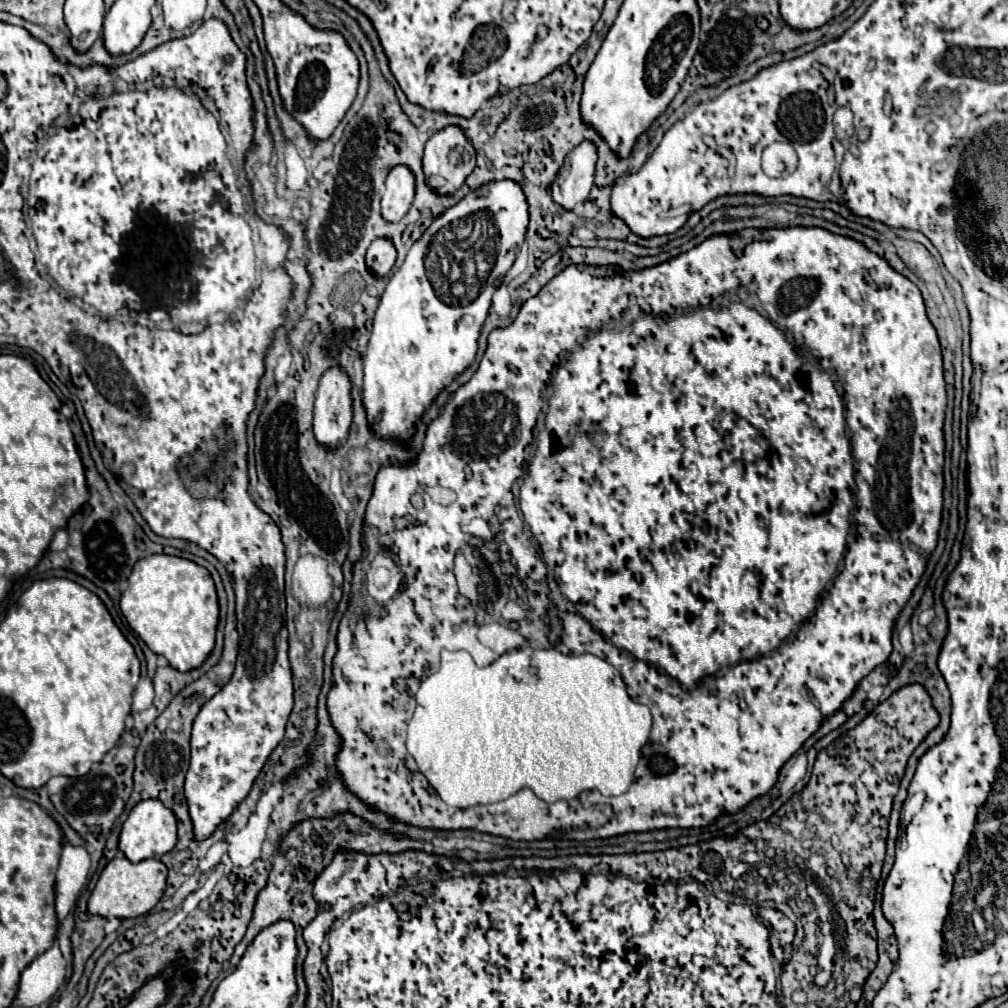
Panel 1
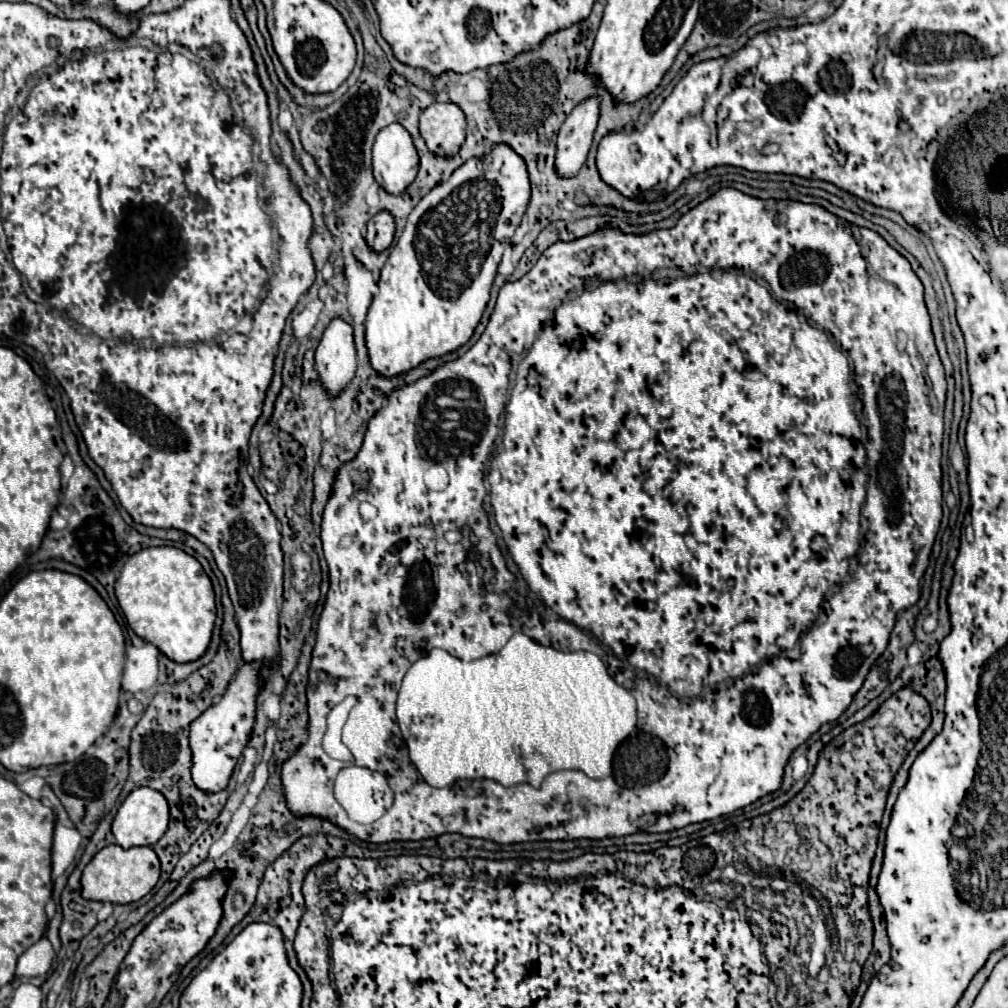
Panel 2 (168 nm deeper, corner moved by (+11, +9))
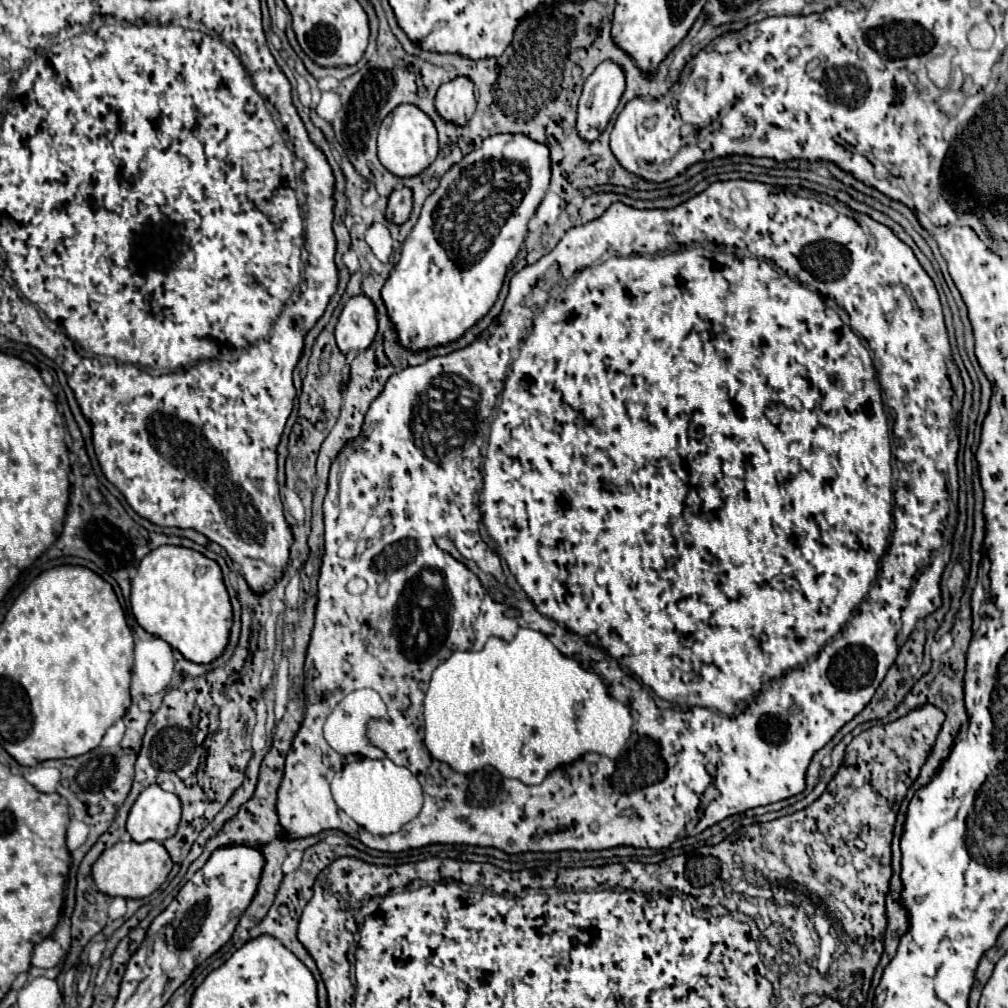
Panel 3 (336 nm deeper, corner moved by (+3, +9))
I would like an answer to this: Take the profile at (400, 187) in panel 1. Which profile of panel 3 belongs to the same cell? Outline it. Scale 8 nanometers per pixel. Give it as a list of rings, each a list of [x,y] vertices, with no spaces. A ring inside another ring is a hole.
[[[400,104],[394,112],[390,112],[384,118],[378,134],[378,158],[384,164],[384,168],[390,170],[394,176],[400,178],[418,176],[432,164],[432,160],[436,160],[436,154],[438,154],[436,128],[422,110],[418,110],[412,104]]]

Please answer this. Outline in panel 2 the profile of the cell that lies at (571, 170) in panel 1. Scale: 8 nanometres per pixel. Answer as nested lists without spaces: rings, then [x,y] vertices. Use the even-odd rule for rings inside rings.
[[[600,96],[584,98],[568,114],[558,134],[556,170],[562,176],[576,176],[592,146],[592,136],[600,116]]]

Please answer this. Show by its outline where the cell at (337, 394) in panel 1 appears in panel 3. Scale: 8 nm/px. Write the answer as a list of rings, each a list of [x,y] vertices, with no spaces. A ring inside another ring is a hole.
[[[354,296],[342,308],[336,324],[336,344],[344,354],[364,352],[376,334],[376,308],[366,296]]]

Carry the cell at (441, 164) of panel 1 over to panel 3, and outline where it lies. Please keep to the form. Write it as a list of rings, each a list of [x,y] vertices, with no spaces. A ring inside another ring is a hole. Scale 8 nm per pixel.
[[[460,76],[448,84],[442,84],[436,94],[436,110],[442,120],[450,124],[468,124],[472,114],[476,112],[476,98],[474,98],[474,84]]]

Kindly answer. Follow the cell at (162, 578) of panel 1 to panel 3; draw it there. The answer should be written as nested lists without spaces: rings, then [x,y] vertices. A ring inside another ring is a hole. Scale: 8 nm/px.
[[[160,546],[144,556],[130,584],[132,612],[146,632],[166,640],[196,664],[210,664],[224,652],[232,628],[232,606],[222,570],[214,560],[190,548]]]

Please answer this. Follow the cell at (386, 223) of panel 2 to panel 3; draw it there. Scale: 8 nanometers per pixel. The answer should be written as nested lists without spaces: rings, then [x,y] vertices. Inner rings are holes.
[[[408,188],[394,190],[390,194],[390,200],[388,200],[386,220],[396,224],[396,226],[402,226],[408,220],[410,210],[412,210],[412,192]]]

